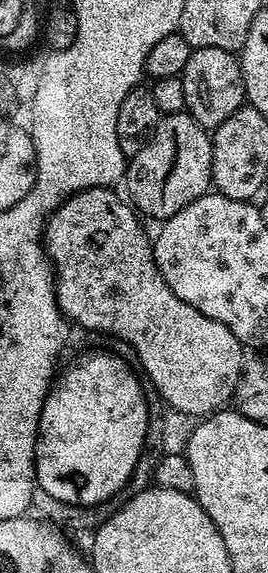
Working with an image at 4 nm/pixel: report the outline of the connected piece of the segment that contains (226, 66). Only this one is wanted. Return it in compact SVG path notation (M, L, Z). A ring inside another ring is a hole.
M194 48L180 77L185 110L200 126L216 128L246 105L245 85L238 55L223 48Z

